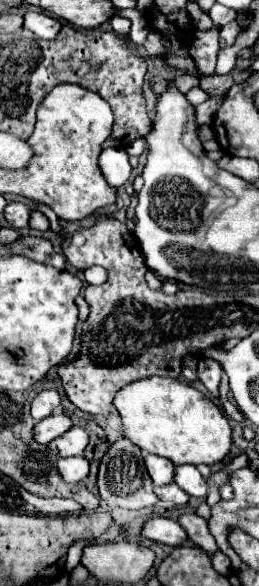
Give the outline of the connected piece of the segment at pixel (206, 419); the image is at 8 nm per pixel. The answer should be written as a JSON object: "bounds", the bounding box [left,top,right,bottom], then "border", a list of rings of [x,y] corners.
{"bounds":[114,378,232,466],"border":[[[144,378],[126,384],[116,392],[114,406],[122,416],[124,436],[138,448],[168,458],[174,466],[182,464],[216,464],[230,452],[232,426],[220,408],[198,388],[178,378]]]}

